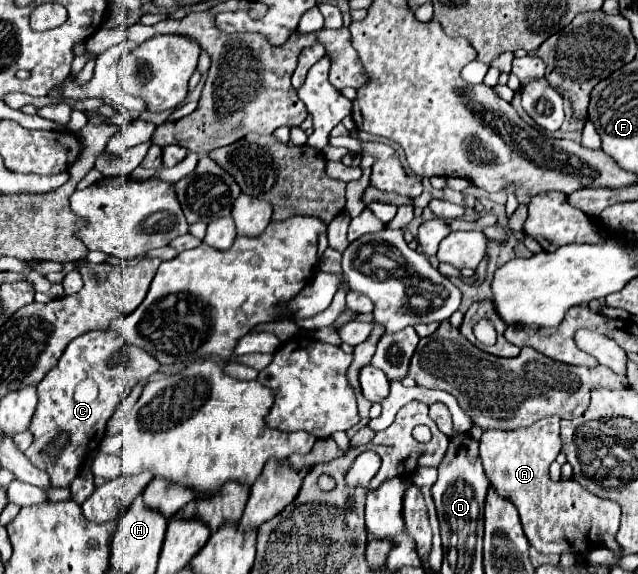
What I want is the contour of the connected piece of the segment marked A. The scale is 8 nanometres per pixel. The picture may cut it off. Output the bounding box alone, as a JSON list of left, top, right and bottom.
[481,417,620,553]

